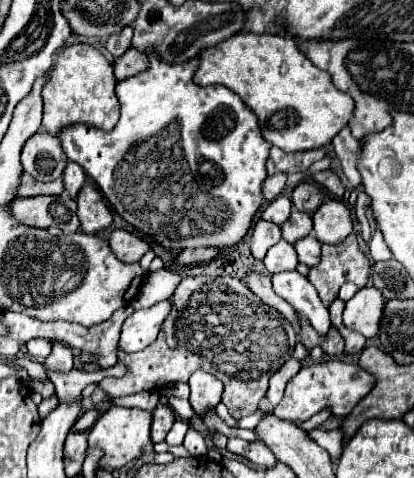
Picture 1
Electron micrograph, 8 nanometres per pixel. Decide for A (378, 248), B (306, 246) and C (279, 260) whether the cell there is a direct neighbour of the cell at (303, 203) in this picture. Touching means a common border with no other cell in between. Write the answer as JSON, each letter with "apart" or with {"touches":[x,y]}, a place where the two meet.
{"A":"apart","B":"apart","C":"apart"}

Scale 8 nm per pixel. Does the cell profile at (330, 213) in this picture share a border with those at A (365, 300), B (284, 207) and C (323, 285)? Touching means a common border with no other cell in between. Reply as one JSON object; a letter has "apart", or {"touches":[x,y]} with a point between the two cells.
{"A":"apart","B":"apart","C":{"touches":[338,243]}}

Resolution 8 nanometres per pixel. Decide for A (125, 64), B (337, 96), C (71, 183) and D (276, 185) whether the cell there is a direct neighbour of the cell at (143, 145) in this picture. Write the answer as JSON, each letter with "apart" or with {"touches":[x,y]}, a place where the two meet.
{"A":{"touches":[138,73]},"B":{"touches":[237,95]},"C":{"touches":[81,167]},"D":{"touches":[261,190]}}

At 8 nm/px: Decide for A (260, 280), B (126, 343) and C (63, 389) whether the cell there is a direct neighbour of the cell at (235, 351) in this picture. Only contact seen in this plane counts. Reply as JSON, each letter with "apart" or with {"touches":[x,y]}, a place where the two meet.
{"A":{"touches":[269,305]},"B":{"touches":[155,338]},"C":{"touches":[116,377]}}

